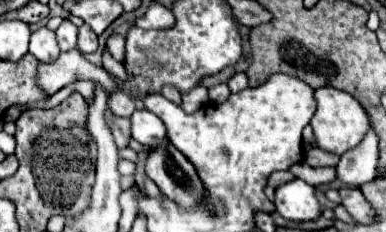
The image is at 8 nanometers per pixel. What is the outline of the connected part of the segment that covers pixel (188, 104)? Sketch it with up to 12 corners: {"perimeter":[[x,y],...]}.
{"perimeter":[[196,86],[182,94],[182,108],[194,114],[210,102],[208,88]]}

